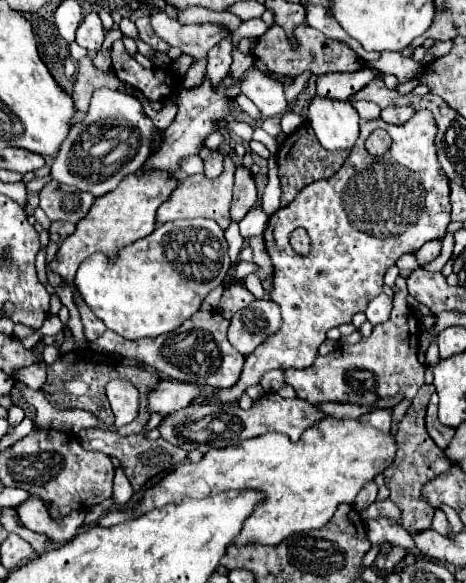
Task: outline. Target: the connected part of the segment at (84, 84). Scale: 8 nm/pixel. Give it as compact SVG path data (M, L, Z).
M83 58L77 66L75 88L73 88L73 100L77 102L77 110L79 112L89 110L91 96L97 88L117 88L119 84L121 82L115 74L103 74L93 66L91 58Z

